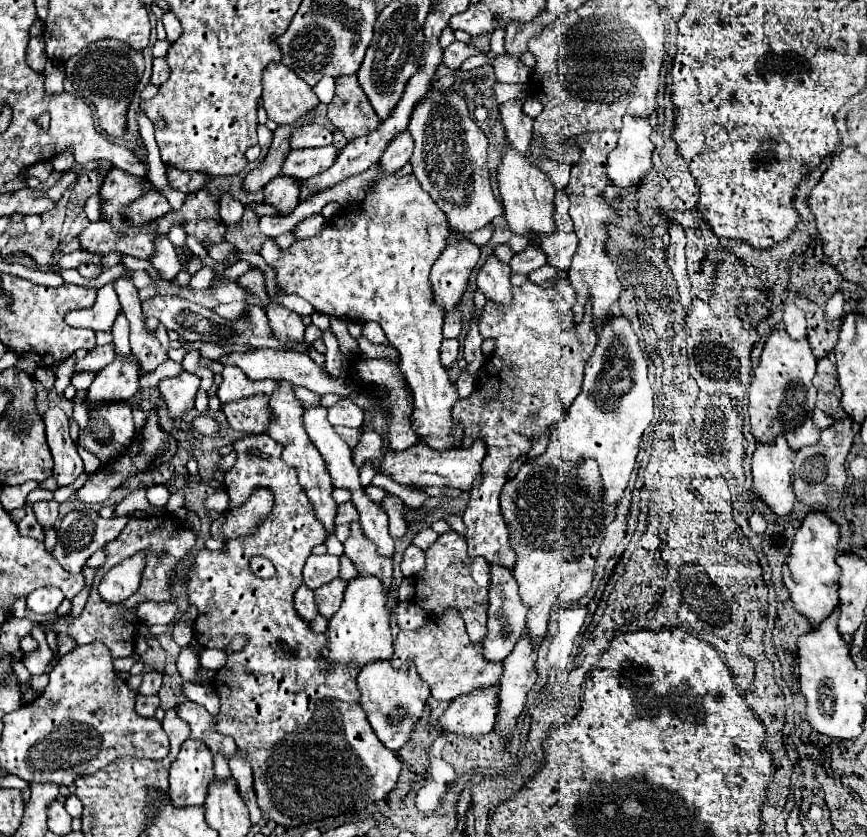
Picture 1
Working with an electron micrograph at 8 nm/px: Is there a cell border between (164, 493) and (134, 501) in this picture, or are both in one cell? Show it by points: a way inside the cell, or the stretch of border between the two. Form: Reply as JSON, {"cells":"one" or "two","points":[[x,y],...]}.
{"cells":"two","points":[[146,490],[147,499],[153,507],[166,508]]}

